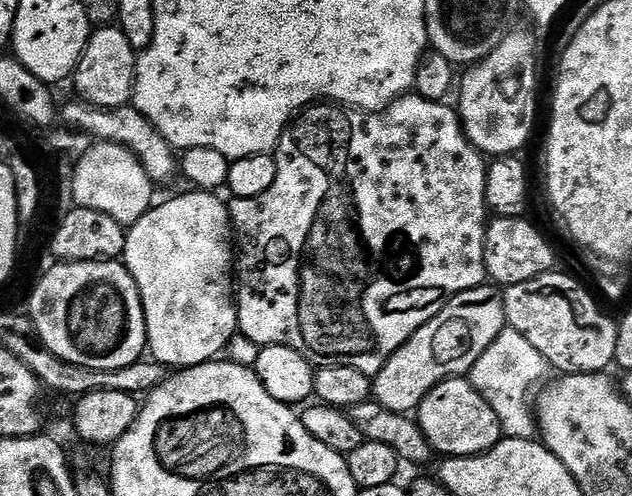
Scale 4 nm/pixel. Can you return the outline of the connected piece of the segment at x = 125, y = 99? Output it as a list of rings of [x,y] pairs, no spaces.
[[[97,27],[90,32],[89,46],[77,64],[72,84],[77,84],[80,100],[98,105],[100,109],[118,109],[133,101],[133,90],[137,88],[138,50],[131,47],[127,35],[120,27]]]

